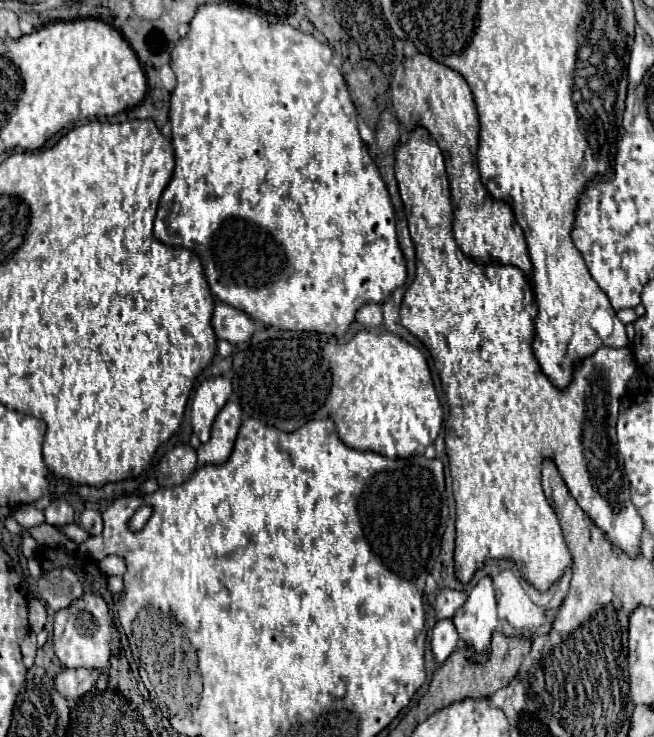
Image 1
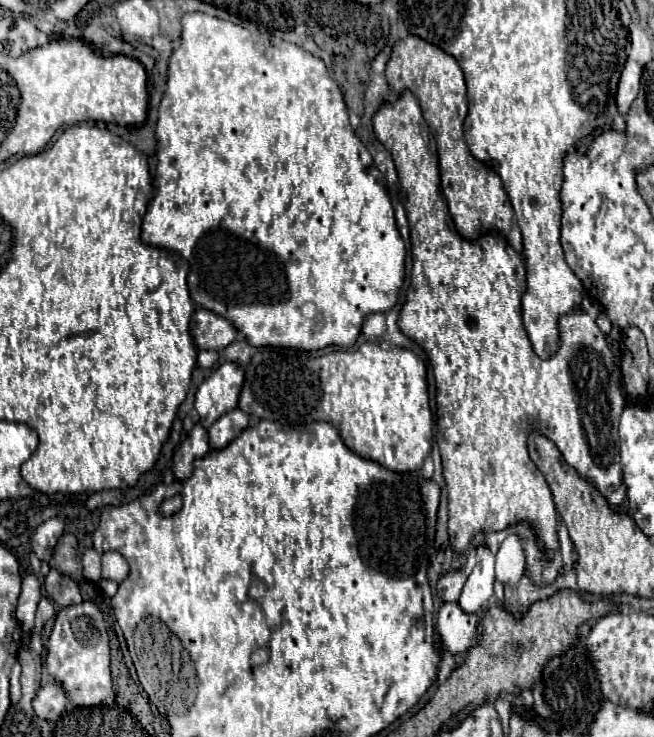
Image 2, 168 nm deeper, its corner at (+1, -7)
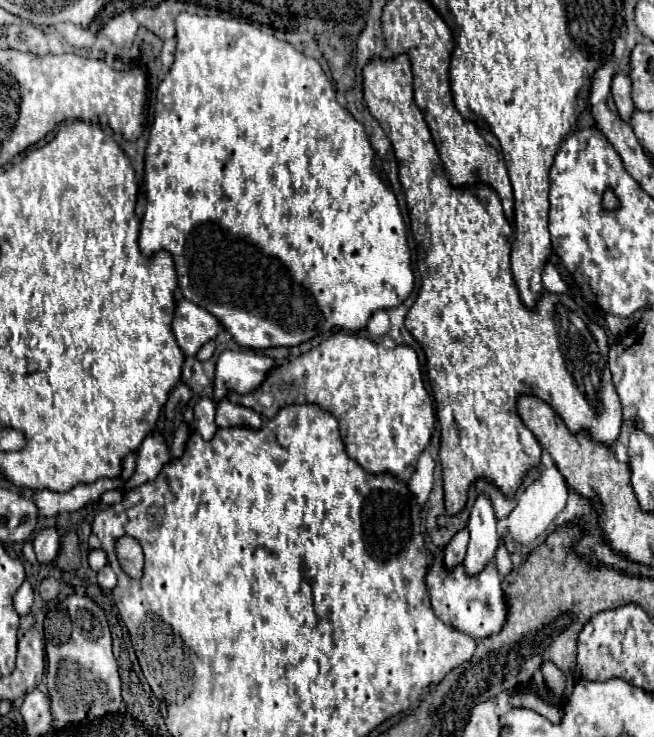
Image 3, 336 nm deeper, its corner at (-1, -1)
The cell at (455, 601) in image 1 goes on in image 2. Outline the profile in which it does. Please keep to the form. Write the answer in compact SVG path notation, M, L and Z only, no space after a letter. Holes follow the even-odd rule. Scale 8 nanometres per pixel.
M464 569L448 571L446 575L442 575L440 581L438 581L438 585L436 585L436 593L438 593L440 601L452 601L452 603L458 601L464 583L466 583Z

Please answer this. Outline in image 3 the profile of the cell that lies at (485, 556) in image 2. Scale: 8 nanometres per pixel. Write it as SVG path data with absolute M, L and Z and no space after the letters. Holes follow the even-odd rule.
M484 495L476 499L470 511L468 531L470 531L470 543L468 543L468 555L464 559L464 569L470 577L474 577L492 563L500 543L496 515L490 501Z

